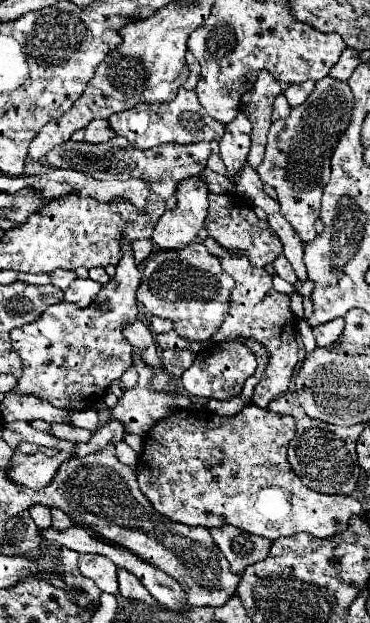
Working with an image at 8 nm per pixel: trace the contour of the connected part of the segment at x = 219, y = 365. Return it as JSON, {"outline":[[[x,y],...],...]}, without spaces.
{"outline":[[[226,342],[226,344],[208,344],[198,354],[194,364],[182,374],[182,386],[190,396],[198,398],[216,398],[216,400],[228,400],[234,394],[242,392],[242,386],[248,376],[252,376],[256,370],[256,358],[254,354],[238,344],[238,342]]]}

